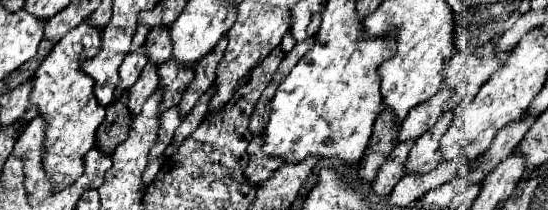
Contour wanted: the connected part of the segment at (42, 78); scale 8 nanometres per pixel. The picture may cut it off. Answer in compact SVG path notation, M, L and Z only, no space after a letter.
M87 21L71 29L49 53L49 57L35 71L35 83L31 91L31 103L37 105L39 117L47 123L45 135L45 155L43 169L47 171L53 191L71 185L83 173L83 157L95 143L95 131L103 121L105 109L97 103L93 95L93 79L79 71L85 59L97 55L101 47L99 29L91 27Z

